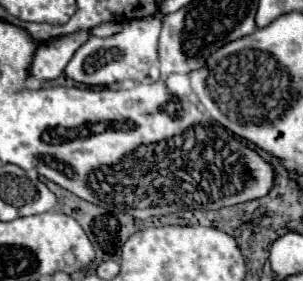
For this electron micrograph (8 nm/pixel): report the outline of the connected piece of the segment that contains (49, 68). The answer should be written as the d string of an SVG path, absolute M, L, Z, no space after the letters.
M88 31L72 33L68 37L52 39L50 43L40 43L32 59L32 77L38 79L56 79L62 75L66 63L72 59L72 53L88 39Z

